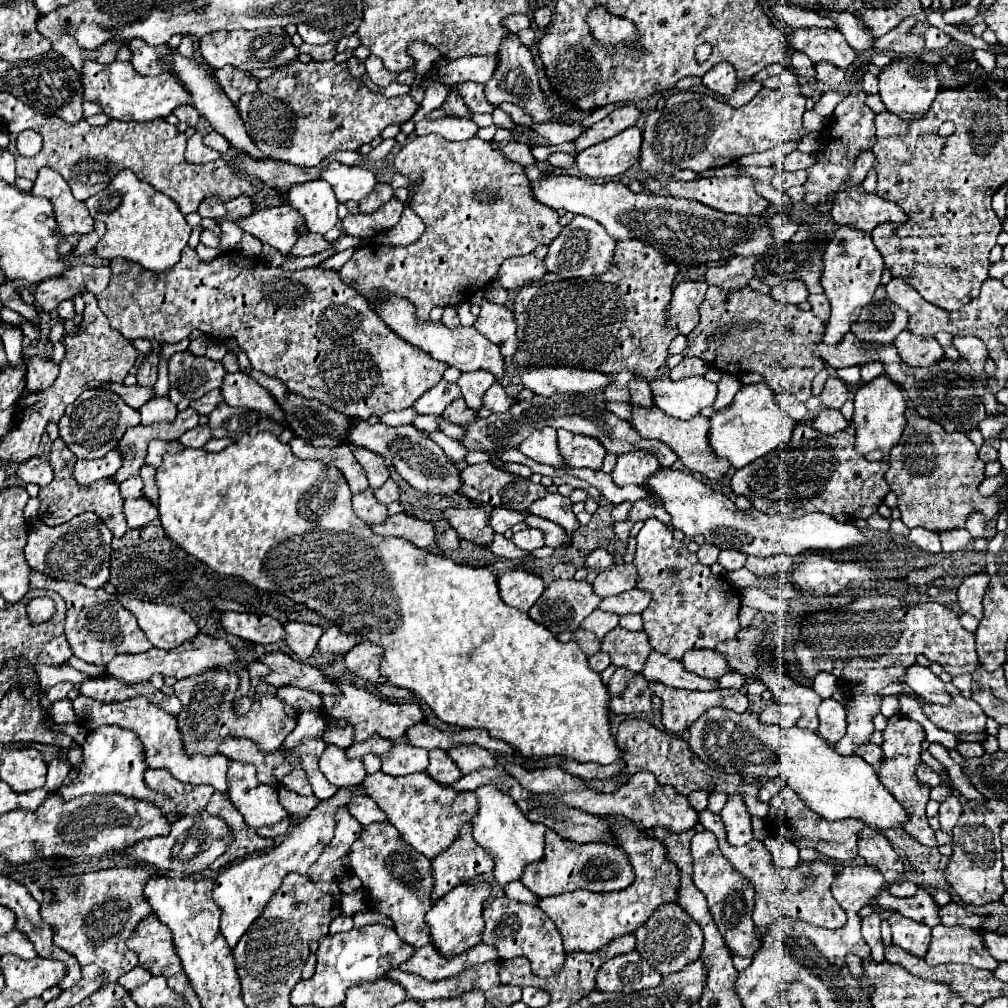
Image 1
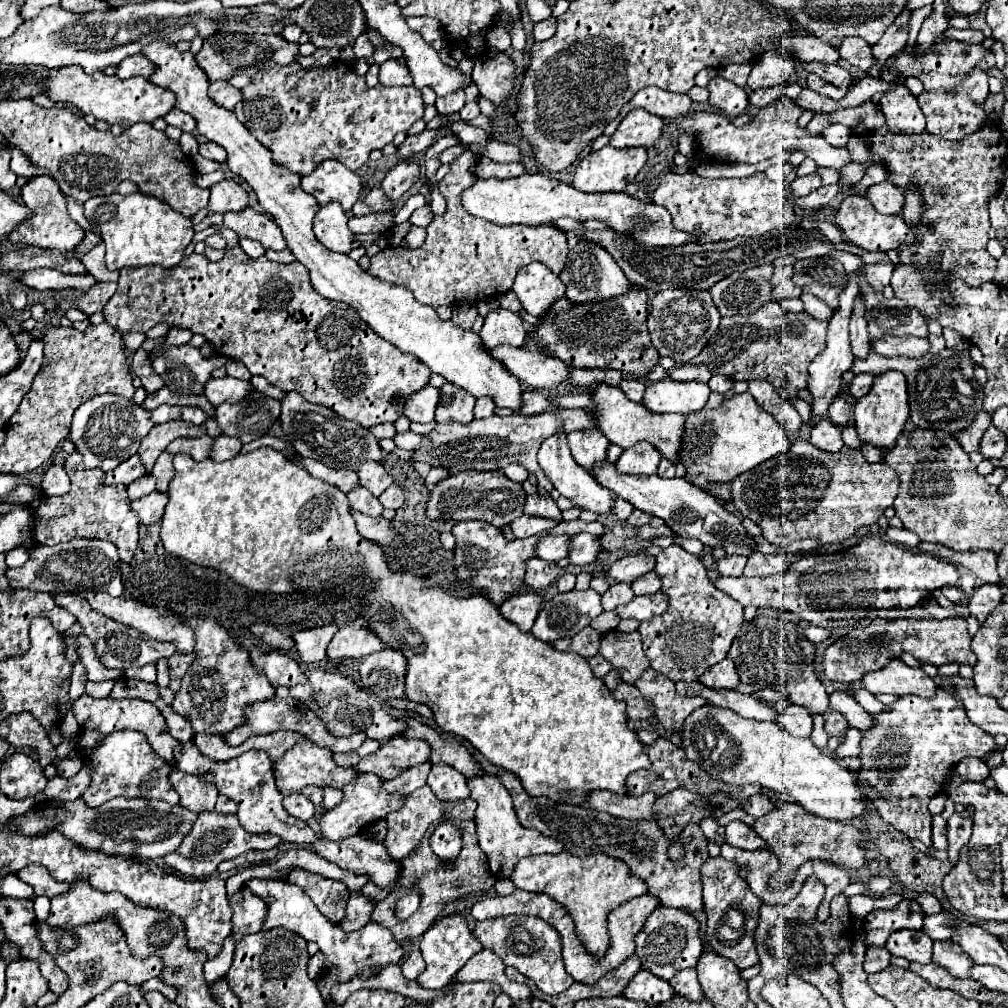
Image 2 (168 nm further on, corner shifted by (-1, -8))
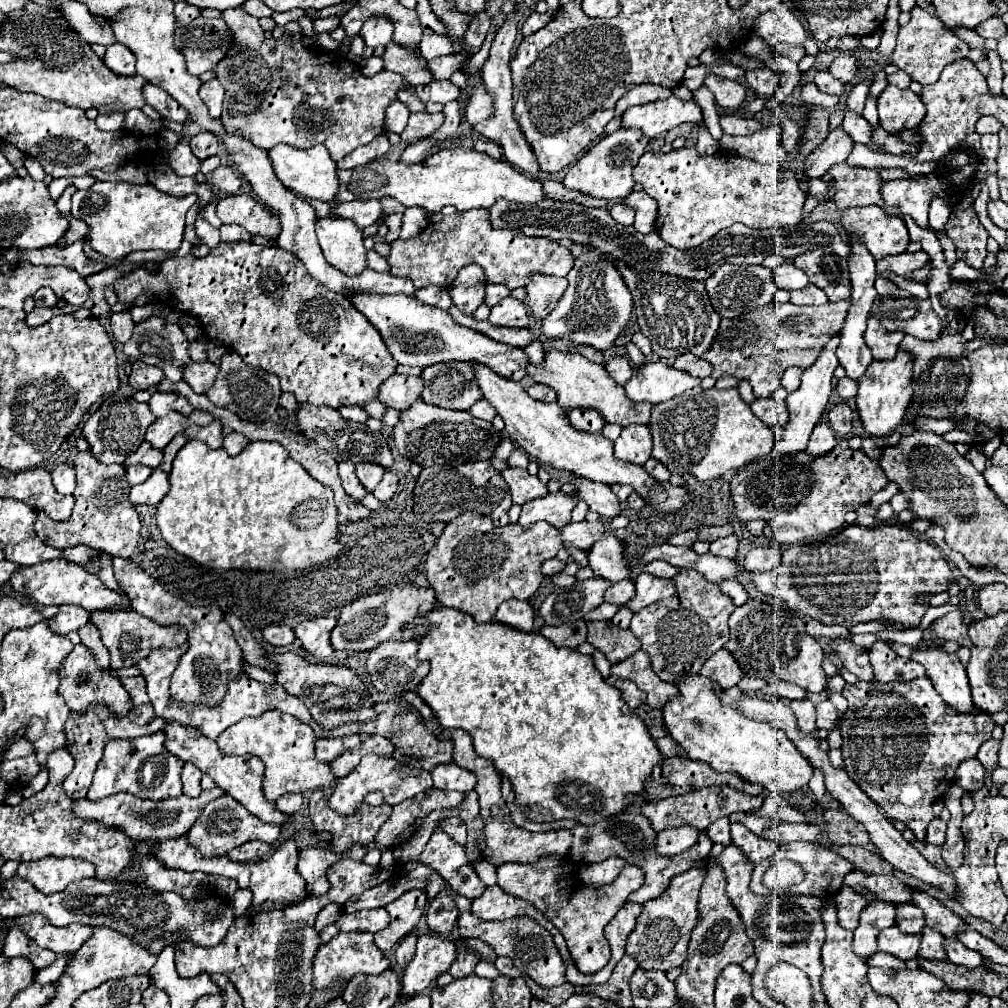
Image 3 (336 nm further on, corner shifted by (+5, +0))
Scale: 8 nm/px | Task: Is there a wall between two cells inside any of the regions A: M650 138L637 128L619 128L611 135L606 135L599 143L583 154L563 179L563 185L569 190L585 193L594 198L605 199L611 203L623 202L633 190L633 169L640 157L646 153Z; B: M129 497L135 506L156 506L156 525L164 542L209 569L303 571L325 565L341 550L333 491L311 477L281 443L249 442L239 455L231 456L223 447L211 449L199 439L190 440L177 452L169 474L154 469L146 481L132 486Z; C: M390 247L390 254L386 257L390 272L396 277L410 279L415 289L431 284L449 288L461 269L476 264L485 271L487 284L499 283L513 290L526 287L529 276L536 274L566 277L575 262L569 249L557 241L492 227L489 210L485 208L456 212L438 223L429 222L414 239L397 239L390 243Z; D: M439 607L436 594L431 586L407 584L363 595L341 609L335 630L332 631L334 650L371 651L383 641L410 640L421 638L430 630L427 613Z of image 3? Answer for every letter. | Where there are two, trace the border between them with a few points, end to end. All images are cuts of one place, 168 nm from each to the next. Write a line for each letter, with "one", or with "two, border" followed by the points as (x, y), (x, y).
A: one
B: two, border (168, 474), (168, 490), (155, 505)
C: one
D: one

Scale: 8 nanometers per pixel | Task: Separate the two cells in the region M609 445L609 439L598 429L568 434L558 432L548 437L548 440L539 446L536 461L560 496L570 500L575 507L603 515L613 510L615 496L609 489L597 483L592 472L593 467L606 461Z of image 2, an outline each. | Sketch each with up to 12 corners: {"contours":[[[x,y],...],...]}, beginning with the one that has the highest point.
{"contours":[[[598,429],[568,433],[575,462],[589,473],[607,459]],[[566,433],[548,437],[538,467],[560,496],[599,515],[614,494],[575,462]]]}

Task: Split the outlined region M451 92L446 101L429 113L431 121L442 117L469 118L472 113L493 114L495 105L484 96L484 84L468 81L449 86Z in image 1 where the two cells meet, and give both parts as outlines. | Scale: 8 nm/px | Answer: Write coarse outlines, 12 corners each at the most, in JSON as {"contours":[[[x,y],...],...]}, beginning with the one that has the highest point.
{"contours":[[[468,81],[449,88],[462,95],[472,113],[493,114],[484,84]],[[451,90],[446,101],[429,113],[431,121],[442,117],[469,118],[462,95]]]}

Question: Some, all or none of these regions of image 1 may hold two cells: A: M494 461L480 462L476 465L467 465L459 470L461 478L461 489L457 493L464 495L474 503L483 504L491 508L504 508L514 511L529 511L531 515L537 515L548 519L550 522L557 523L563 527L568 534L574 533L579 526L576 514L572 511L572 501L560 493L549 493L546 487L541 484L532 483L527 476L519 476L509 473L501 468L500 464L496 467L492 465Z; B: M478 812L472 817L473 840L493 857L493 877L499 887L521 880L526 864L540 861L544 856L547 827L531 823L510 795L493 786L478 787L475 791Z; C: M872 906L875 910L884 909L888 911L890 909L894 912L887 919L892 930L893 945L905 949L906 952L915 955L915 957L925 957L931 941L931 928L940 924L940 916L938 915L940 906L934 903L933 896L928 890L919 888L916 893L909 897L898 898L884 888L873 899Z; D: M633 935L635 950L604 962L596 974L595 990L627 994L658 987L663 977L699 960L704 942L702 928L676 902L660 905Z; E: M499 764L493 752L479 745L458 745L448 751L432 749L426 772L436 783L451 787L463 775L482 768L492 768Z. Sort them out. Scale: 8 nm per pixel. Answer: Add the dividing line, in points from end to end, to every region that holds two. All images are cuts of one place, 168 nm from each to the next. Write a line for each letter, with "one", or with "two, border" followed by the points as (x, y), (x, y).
A: two, border (548, 493), (538, 498), (527, 510)
B: one
C: two, border (894, 912), (899, 912), (931, 927)
D: two, border (634, 950), (649, 964), (663, 976)
E: two, border (447, 751), (448, 756), (463, 774)

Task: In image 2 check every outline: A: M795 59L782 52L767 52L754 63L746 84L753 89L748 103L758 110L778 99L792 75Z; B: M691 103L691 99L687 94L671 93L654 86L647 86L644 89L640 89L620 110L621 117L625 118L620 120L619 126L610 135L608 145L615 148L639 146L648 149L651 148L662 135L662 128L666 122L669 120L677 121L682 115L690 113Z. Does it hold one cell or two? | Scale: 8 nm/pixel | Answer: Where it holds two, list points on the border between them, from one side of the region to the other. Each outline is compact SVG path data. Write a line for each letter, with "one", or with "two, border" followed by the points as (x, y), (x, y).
A: two, border (784, 85), (780, 83), (758, 87), (753, 90)
B: two, border (625, 117), (634, 108), (640, 107), (661, 116), (666, 121)

